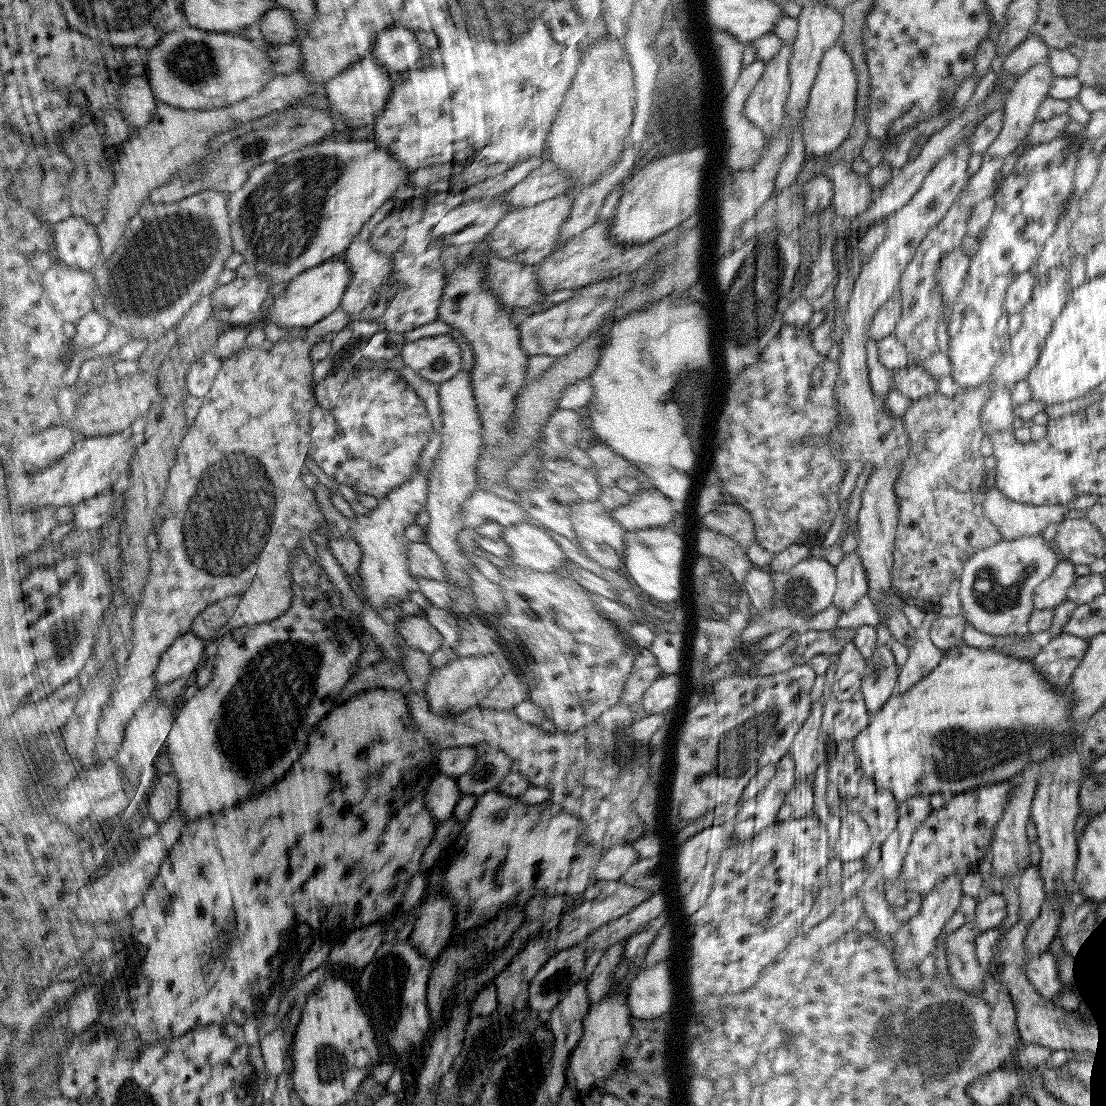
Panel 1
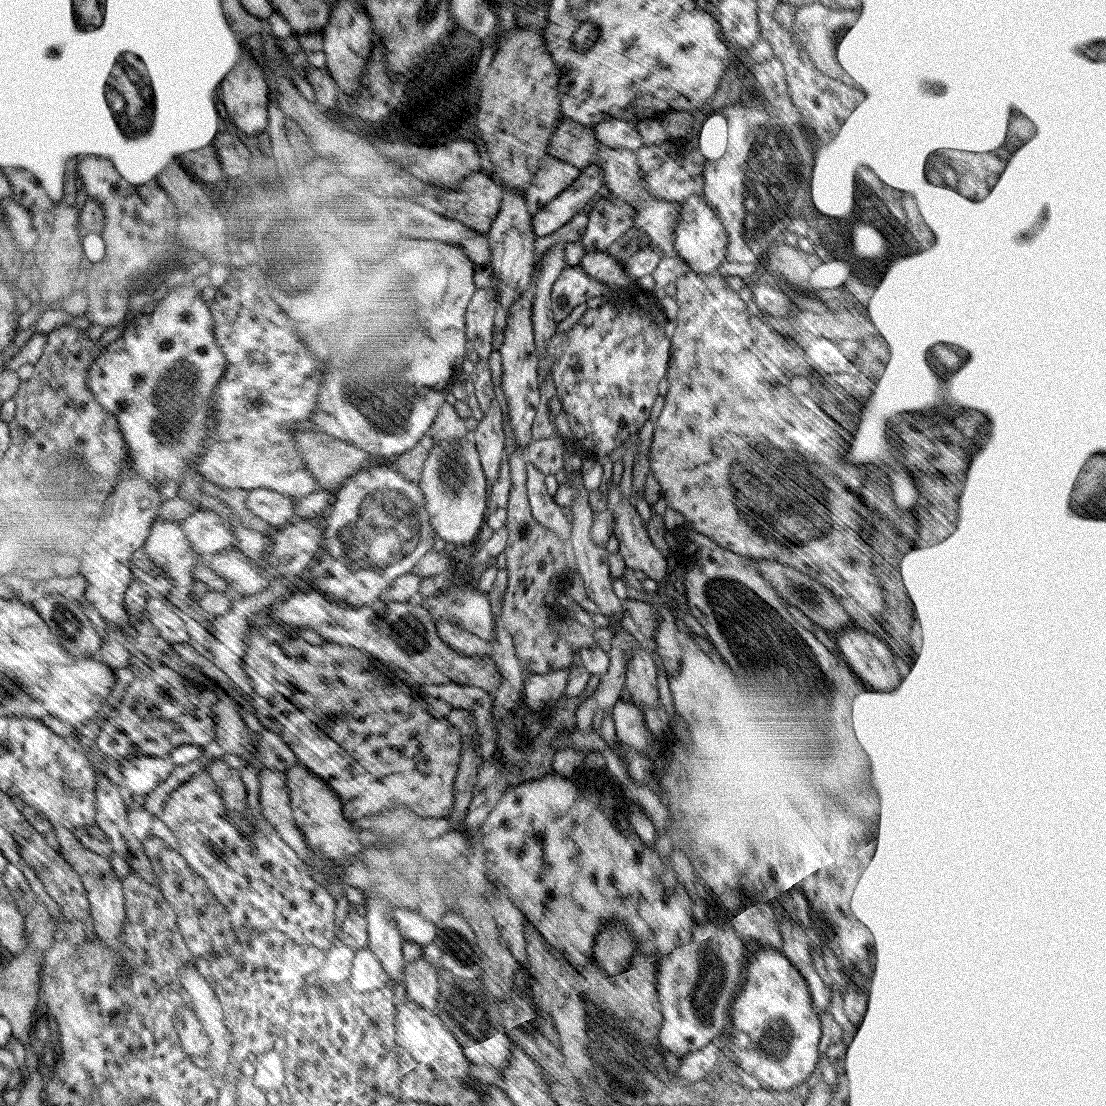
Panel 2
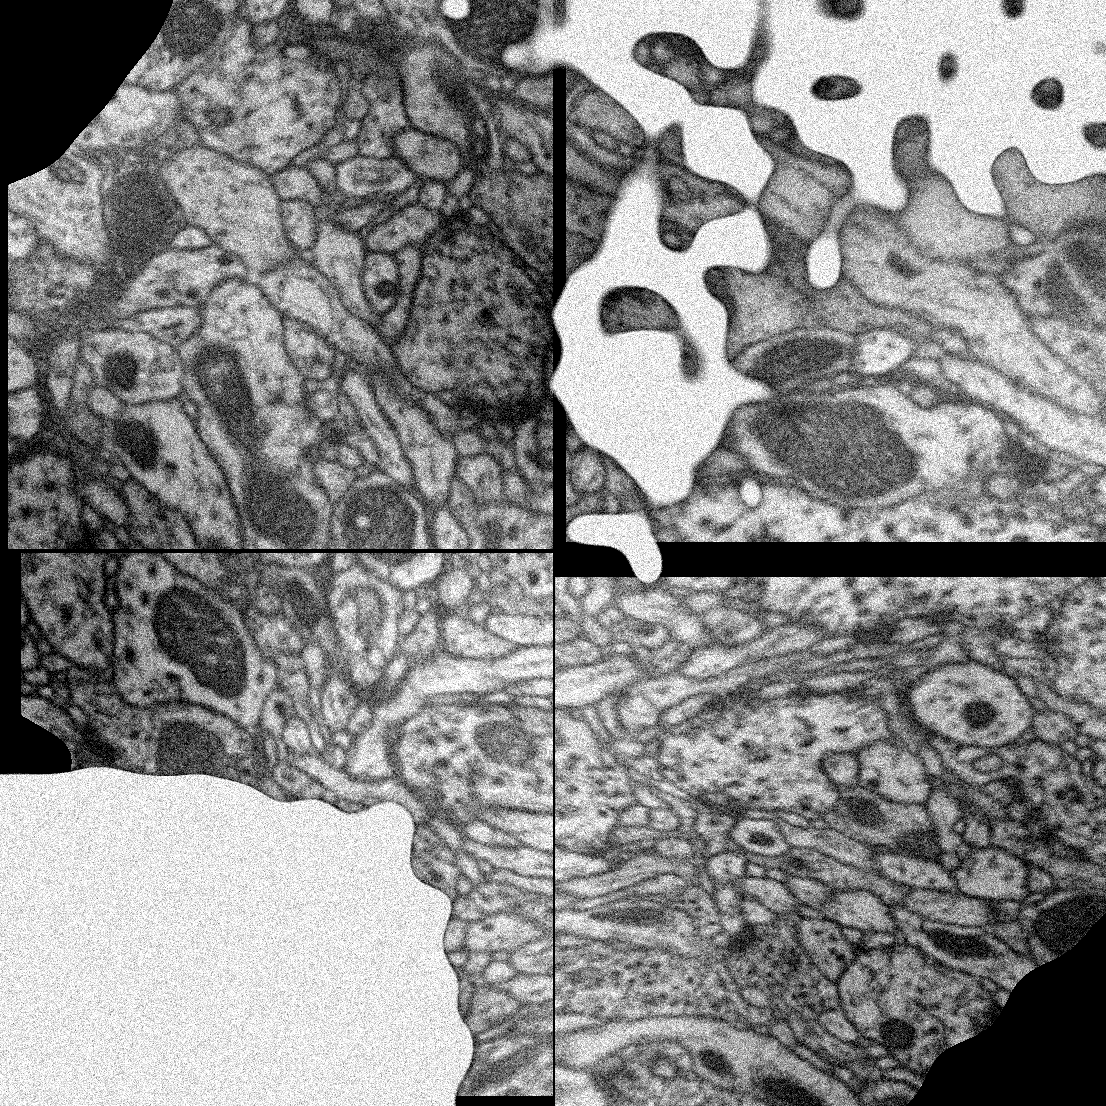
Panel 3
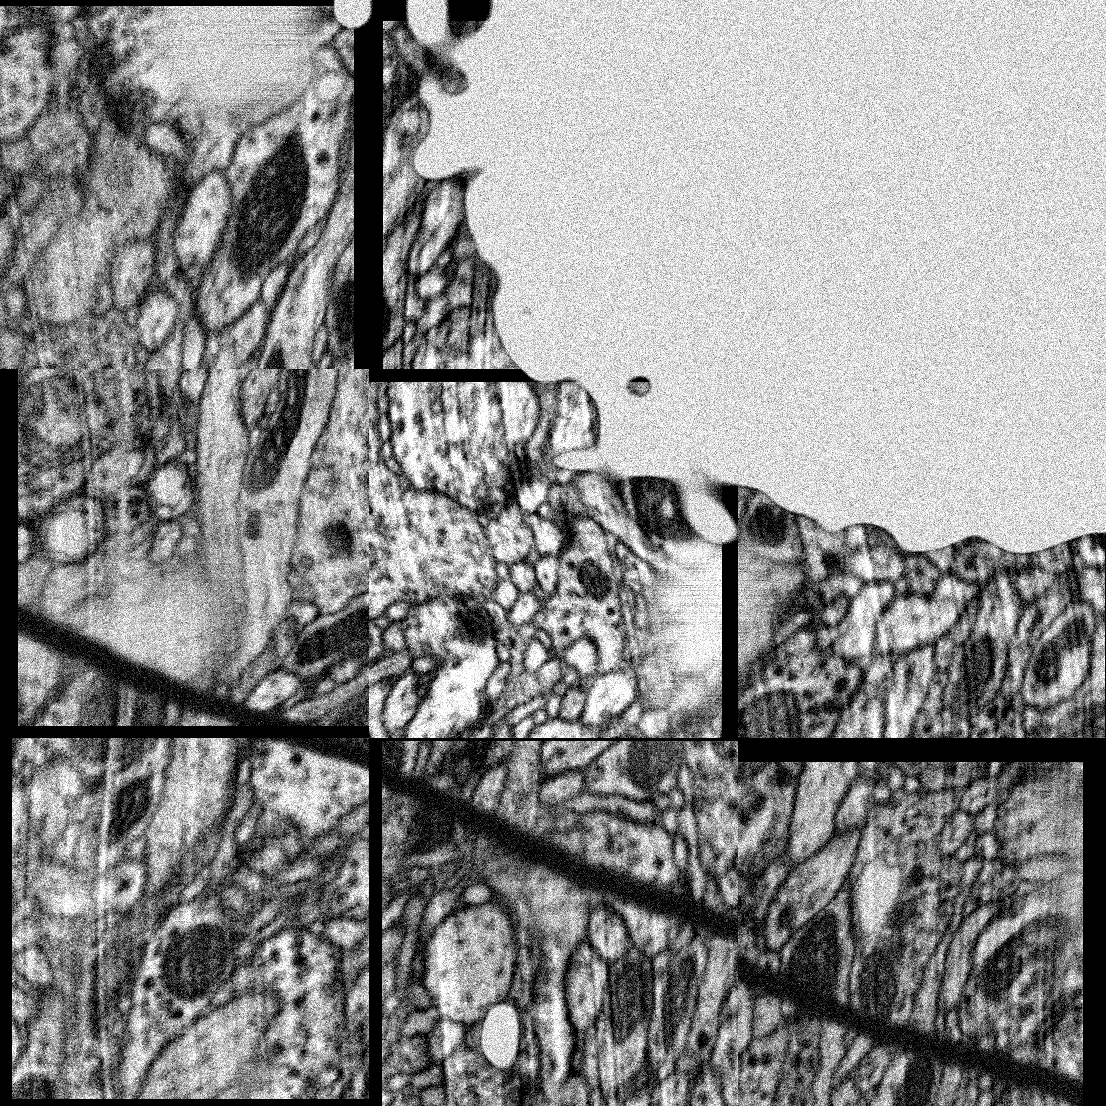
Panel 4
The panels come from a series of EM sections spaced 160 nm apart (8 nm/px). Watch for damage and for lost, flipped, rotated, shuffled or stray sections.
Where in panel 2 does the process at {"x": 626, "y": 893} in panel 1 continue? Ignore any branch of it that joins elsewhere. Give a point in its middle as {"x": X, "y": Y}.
{"x": 499, "y": 964}

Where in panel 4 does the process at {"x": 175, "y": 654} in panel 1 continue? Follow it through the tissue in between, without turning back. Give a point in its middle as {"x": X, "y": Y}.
{"x": 274, "y": 688}

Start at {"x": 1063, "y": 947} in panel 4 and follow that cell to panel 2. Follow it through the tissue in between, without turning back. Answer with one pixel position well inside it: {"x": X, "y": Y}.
{"x": 62, "y": 882}

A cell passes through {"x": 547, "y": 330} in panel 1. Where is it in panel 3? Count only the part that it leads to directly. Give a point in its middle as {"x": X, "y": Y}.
{"x": 174, "y": 324}

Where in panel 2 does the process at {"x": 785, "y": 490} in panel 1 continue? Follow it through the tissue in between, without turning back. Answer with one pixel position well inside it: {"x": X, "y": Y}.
{"x": 274, "y": 379}

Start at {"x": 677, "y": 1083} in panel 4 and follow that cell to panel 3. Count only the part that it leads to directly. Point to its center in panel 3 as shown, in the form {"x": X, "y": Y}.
{"x": 935, "y": 905}

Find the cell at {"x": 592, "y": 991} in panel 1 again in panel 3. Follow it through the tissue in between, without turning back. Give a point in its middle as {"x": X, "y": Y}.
{"x": 811, "y": 893}

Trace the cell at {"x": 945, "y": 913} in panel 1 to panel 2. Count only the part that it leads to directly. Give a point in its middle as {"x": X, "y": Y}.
{"x": 104, "y": 888}

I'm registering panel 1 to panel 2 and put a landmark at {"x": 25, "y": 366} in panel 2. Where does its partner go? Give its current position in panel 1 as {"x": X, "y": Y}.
{"x": 986, "y": 439}

